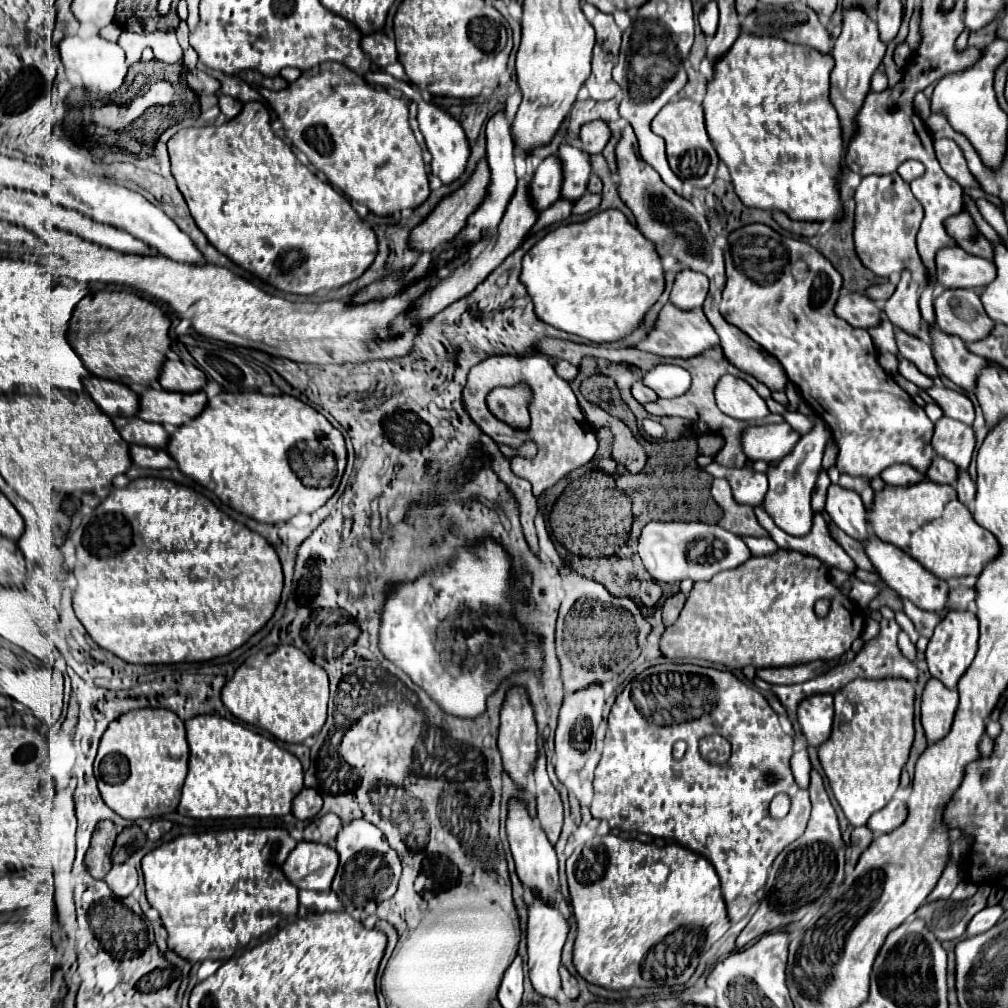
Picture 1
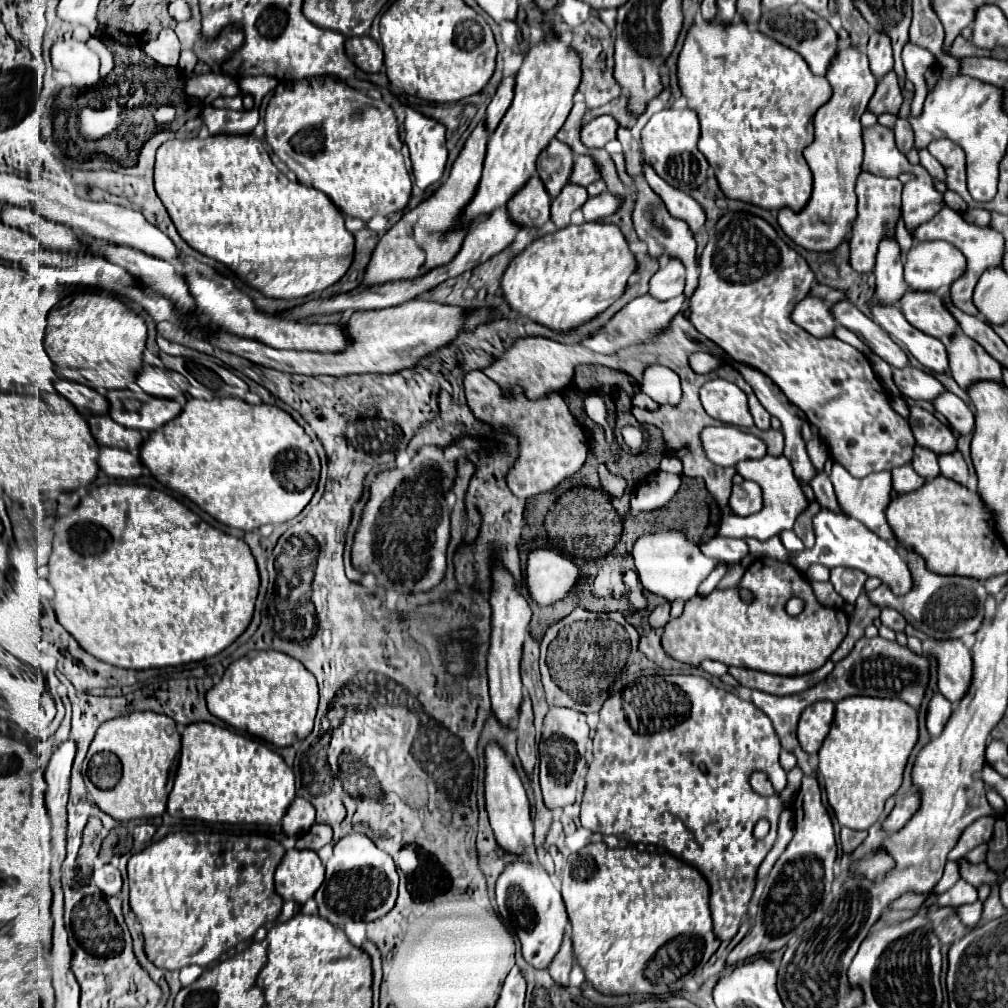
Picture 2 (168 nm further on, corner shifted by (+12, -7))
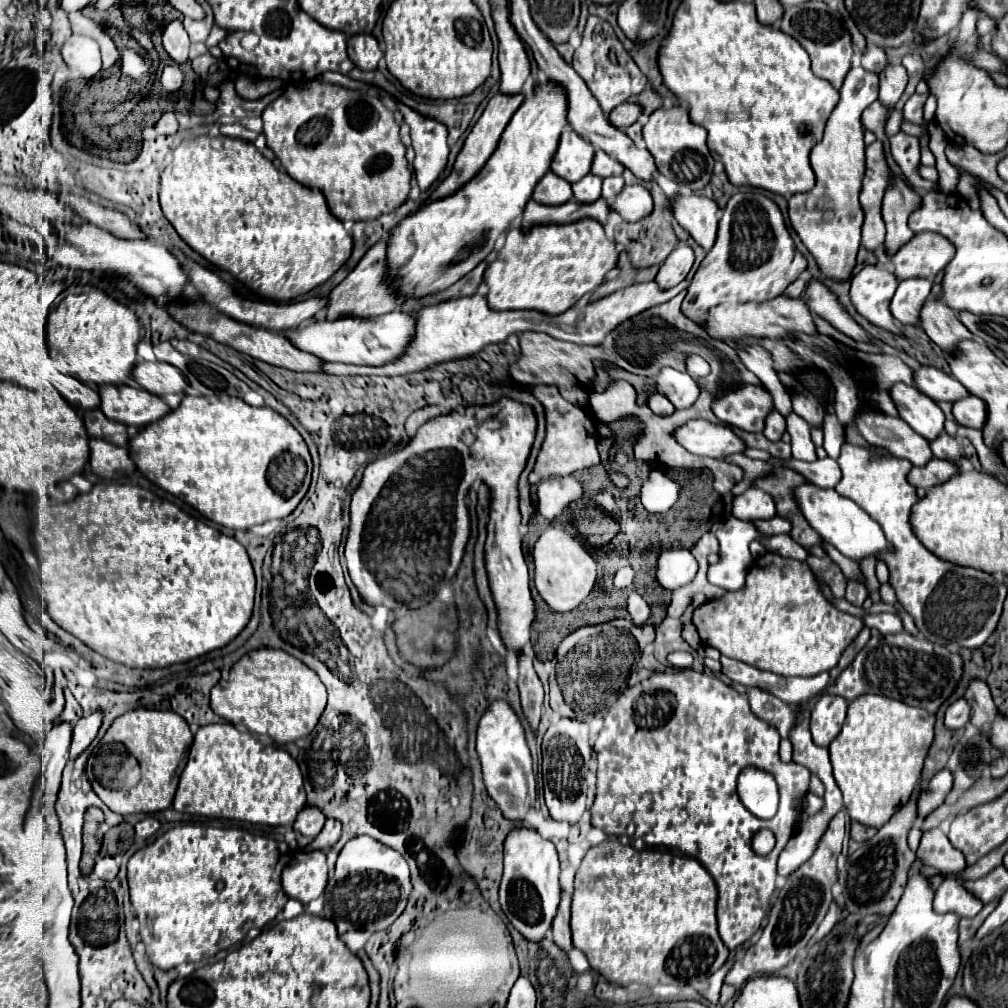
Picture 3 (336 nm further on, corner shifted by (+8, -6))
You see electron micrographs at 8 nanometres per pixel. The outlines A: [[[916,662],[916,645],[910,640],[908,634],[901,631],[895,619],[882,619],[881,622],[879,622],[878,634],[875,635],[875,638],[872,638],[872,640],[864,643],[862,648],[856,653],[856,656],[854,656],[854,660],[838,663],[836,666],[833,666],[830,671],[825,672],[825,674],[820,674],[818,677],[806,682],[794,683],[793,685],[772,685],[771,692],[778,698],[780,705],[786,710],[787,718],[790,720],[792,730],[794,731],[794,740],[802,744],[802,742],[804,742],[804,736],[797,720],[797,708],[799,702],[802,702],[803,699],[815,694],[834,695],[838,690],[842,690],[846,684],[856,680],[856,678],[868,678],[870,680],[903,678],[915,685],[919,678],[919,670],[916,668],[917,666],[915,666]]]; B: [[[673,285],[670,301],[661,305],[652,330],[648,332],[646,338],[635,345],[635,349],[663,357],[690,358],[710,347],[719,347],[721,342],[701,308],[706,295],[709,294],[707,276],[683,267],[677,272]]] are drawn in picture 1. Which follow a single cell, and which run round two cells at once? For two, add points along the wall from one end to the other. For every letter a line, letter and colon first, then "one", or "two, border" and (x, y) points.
A: two, border (901, 631), (896, 636), (897, 646), (914, 663)
B: two, border (669, 302), (682, 309), (700, 307)

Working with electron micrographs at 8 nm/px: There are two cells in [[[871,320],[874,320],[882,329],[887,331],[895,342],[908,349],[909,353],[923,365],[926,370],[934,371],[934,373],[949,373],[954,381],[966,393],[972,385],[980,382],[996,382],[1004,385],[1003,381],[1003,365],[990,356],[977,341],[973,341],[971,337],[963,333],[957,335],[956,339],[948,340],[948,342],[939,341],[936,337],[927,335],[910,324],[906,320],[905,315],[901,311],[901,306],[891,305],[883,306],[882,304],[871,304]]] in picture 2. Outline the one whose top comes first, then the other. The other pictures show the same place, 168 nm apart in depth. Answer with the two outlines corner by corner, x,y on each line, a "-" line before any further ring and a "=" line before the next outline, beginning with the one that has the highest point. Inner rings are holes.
873,302
871,314
871,320
882,326
900,346
908,349
926,370
937,374
949,372
949,350
945,342
916,329
906,320
899,304
883,306
=
963,333
945,342
949,350
949,374
966,393
980,382
1004,385
1003,365
990,356
977,341

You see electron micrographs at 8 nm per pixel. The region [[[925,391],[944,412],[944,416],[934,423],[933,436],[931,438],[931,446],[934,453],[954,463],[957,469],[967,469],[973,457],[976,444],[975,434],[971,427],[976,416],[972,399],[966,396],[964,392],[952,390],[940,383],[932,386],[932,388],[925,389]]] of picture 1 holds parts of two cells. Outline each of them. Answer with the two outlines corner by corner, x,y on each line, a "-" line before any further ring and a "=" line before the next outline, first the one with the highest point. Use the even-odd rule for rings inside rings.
940,383
925,389
925,391
931,396
933,402
943,410
945,416
972,426
976,416
974,403
964,392
952,390
=
944,415
934,423
931,438
934,453
954,463
957,469
968,468
975,444
976,438
973,428
963,422

